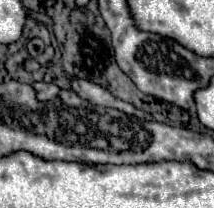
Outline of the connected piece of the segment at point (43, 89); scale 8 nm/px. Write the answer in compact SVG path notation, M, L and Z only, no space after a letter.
M43 81L33 83L33 89L37 91L37 99L39 99L39 101L49 101L51 97L55 97L55 95L59 93L59 87L57 87L57 85L43 83Z

